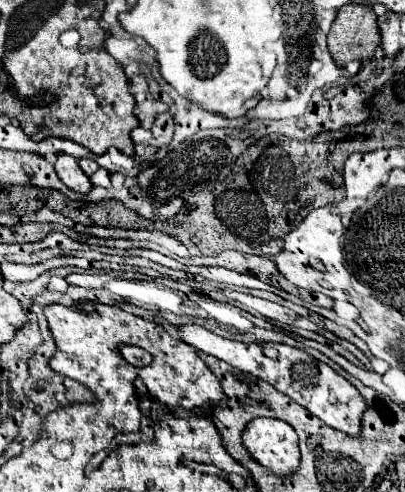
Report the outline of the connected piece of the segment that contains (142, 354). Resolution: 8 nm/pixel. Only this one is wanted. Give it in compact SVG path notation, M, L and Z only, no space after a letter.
M122 345L118 347L122 359L126 359L130 365L134 367L144 367L144 365L150 365L152 363L152 357L148 355L148 351L140 349L140 347L132 347L132 345Z

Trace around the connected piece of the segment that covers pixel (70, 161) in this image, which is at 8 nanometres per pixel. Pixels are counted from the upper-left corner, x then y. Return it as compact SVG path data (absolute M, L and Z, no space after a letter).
M62 153L62 155L58 155L54 167L56 167L56 173L62 179L62 183L68 185L72 191L86 195L92 189L90 179L84 175L84 171L80 169L80 165L78 165L78 161L74 157Z

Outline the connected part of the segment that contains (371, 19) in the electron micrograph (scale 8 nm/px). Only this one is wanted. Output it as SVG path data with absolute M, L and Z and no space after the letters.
M348 3L336 13L328 33L328 51L338 67L346 67L352 59L366 61L374 57L380 45L376 19L374 11L360 3Z

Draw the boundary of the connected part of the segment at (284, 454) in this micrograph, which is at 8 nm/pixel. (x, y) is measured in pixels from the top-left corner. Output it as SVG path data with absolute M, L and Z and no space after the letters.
M252 419L242 439L250 455L278 475L290 475L300 463L298 435L286 421Z

